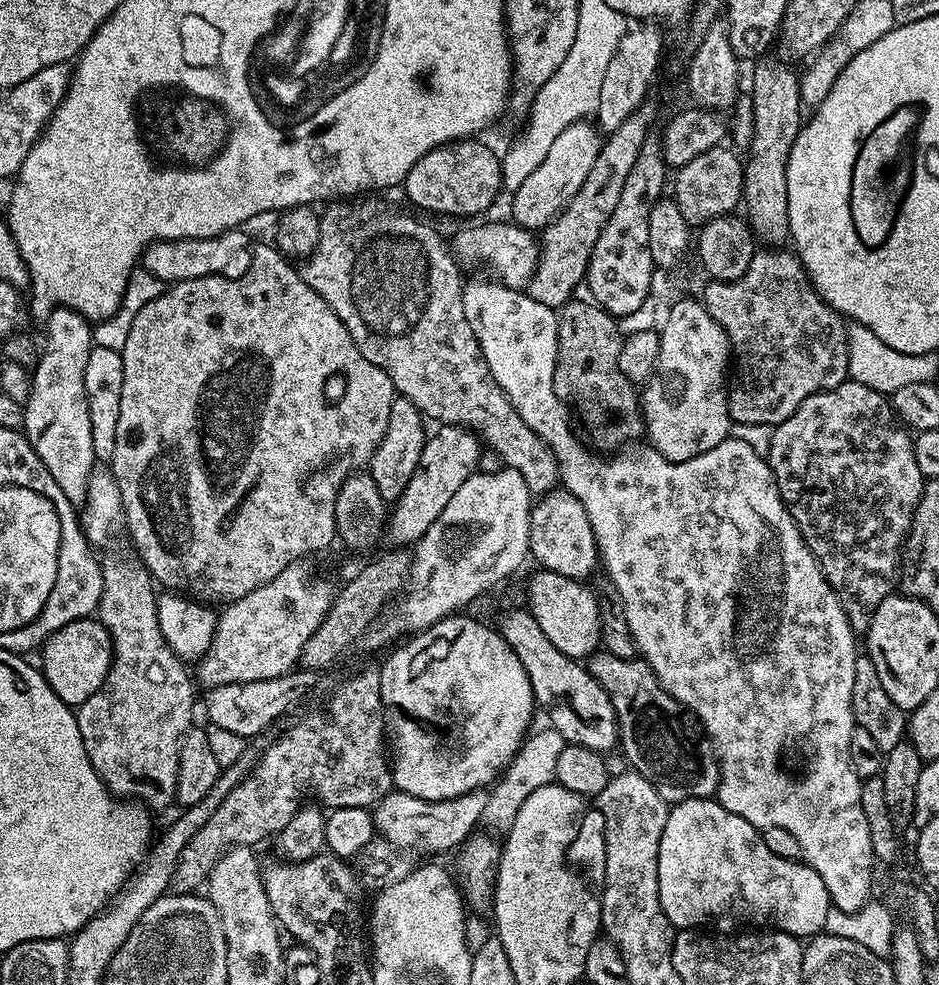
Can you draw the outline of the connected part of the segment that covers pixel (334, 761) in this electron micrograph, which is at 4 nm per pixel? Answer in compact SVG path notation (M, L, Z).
M368 668L357 676L352 676L332 697L321 712L308 712L297 724L292 724L264 753L260 761L240 784L234 786L222 801L222 806L211 815L210 822L202 826L178 858L177 870L171 887L177 893L191 893L205 883L208 872L216 865L218 857L230 848L256 846L259 840L279 834L290 822L290 818L302 806L303 796L317 796L325 809L342 806L368 808L375 805L393 791L390 756L386 751L386 729L384 727L384 707L380 697L380 668Z

